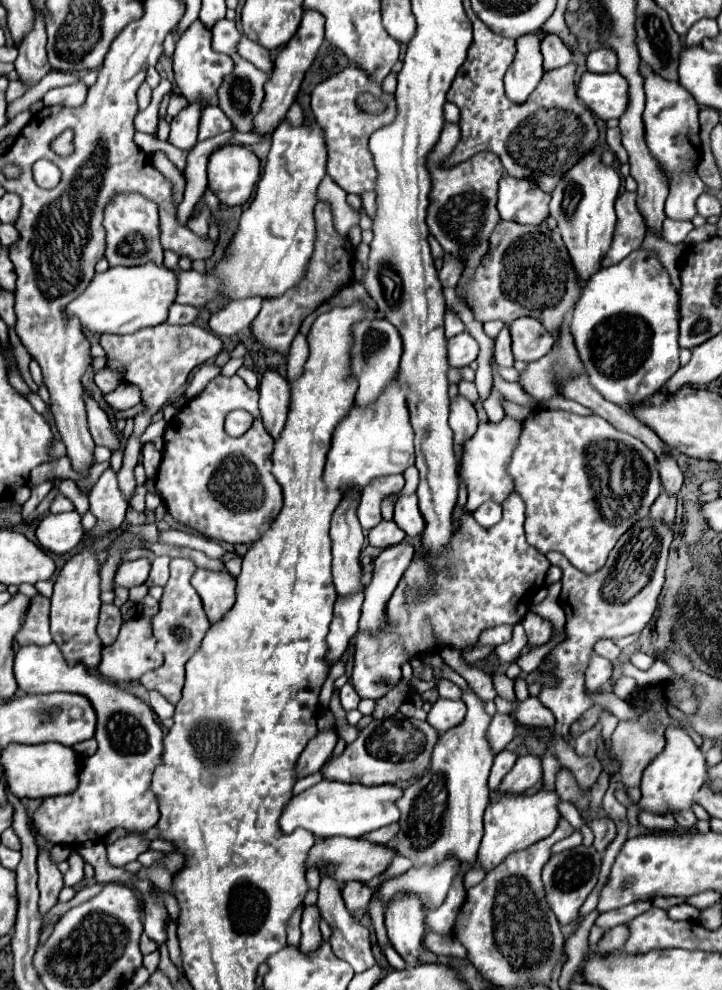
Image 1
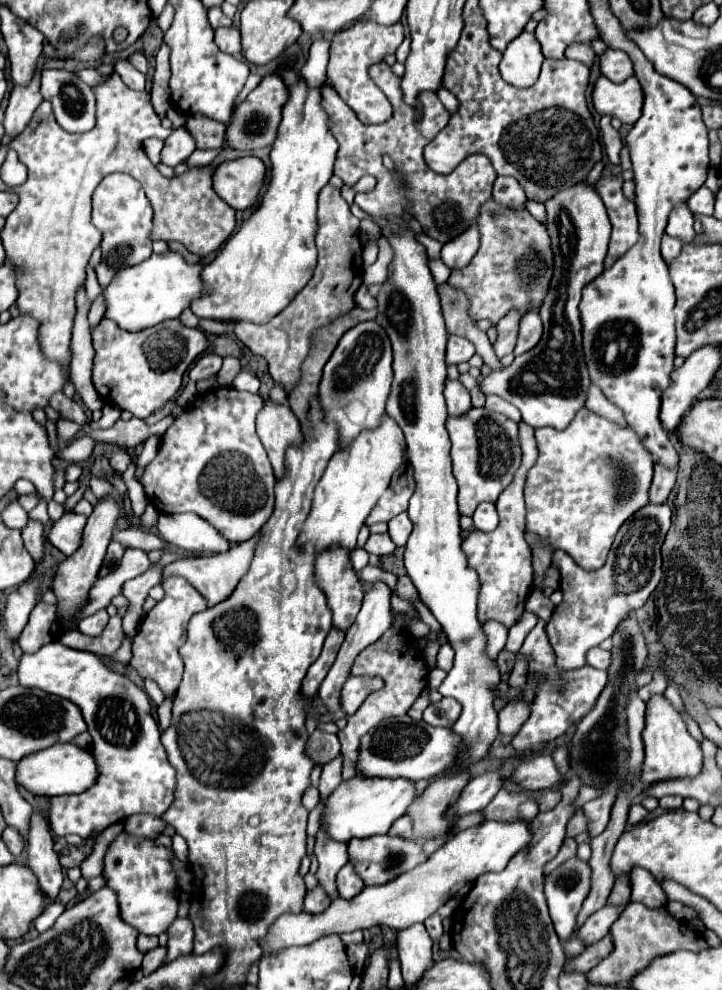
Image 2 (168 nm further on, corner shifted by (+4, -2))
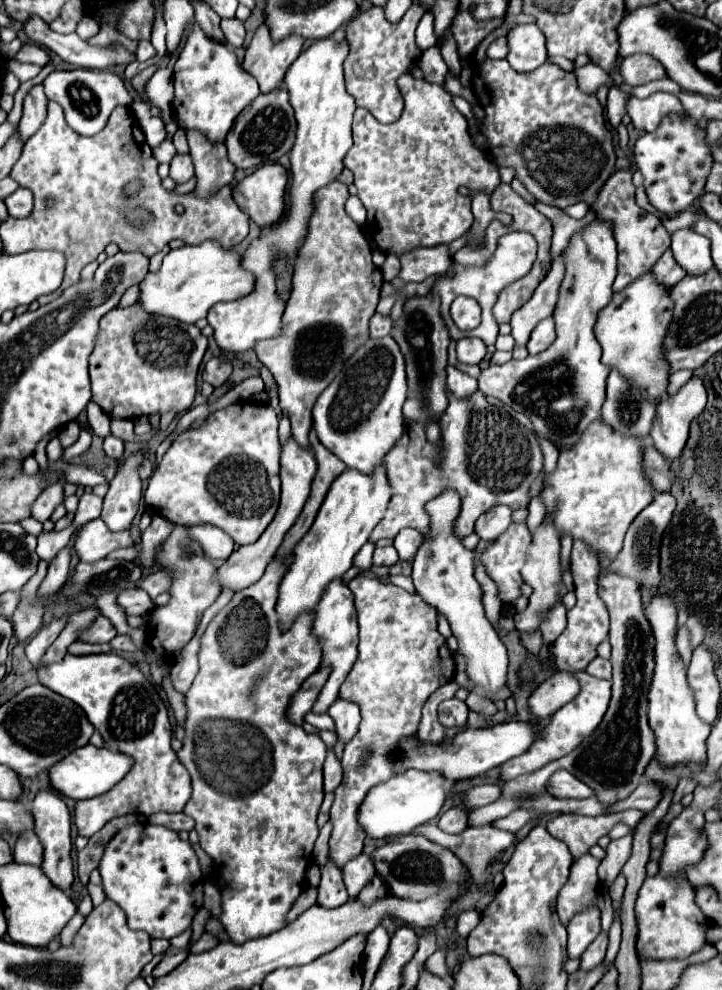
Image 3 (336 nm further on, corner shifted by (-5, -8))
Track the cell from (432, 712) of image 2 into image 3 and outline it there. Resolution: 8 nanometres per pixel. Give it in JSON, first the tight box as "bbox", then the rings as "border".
{"bbox":[439,698,469,728],"border":[[[451,698],[451,700],[443,700],[439,704],[439,722],[445,728],[463,726],[465,720],[467,720],[467,714],[469,714],[469,708],[467,708],[467,704],[463,700]]]}

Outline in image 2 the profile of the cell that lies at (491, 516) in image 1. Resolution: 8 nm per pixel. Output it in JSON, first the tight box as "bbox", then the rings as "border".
{"bbox":[474,502,498,532],"border":[[[482,502],[476,512],[474,512],[474,528],[476,530],[482,530],[482,532],[490,532],[498,526],[498,514],[496,514],[496,508],[494,504],[490,502]]]}

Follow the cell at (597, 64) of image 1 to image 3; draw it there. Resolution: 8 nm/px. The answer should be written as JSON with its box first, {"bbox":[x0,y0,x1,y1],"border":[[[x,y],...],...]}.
{"bbox":[621,54,667,86],"border":[[[633,54],[629,58],[623,58],[621,62],[621,76],[629,86],[641,86],[653,80],[661,80],[667,76],[663,64],[655,60],[653,56],[645,54]]]}

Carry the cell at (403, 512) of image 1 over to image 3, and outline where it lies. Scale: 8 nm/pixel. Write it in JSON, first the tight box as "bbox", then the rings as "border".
{"bbox":[393,528,423,560],"border":[[[405,528],[401,530],[395,540],[393,540],[393,546],[399,554],[399,560],[413,560],[417,548],[423,544],[423,534],[413,530],[413,528]]]}

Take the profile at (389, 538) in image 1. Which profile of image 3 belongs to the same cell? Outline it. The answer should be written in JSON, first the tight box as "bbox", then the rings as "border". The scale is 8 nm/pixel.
{"bbox":[373,546,399,566],"border":[[[393,546],[387,548],[375,548],[373,552],[373,566],[393,566],[399,560]]]}

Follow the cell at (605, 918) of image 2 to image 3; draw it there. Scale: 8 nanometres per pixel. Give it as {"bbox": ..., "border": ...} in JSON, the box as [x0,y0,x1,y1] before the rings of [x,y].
{"bbox":[581,932,607,970],"border":[[[601,932],[591,944],[589,948],[583,952],[581,956],[581,970],[591,970],[591,968],[597,968],[603,958],[605,958],[605,950],[607,950],[607,934]]]}

